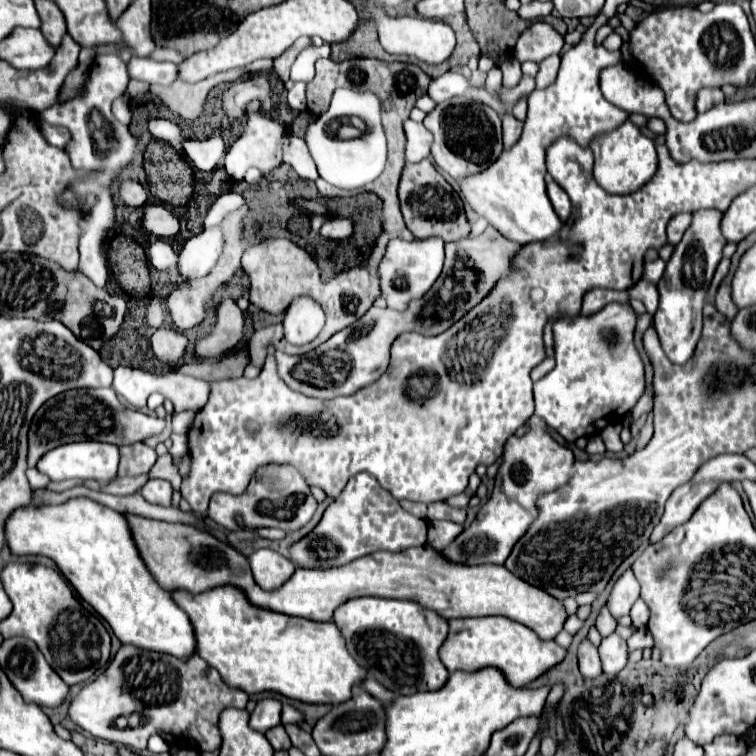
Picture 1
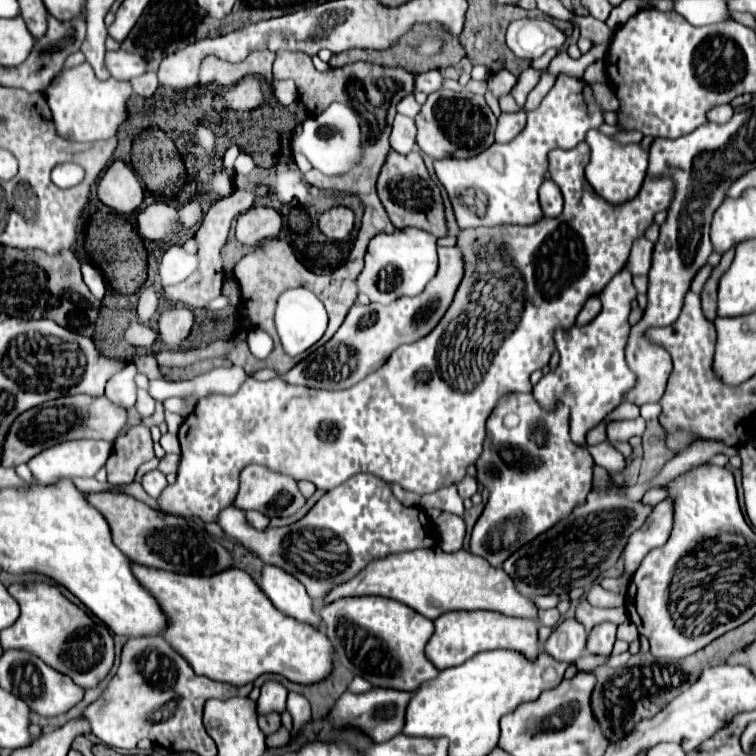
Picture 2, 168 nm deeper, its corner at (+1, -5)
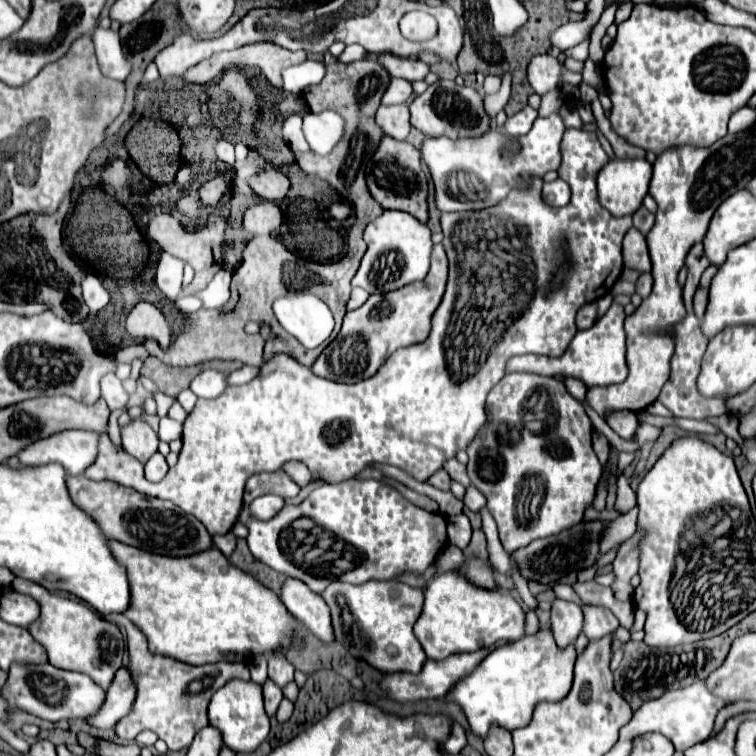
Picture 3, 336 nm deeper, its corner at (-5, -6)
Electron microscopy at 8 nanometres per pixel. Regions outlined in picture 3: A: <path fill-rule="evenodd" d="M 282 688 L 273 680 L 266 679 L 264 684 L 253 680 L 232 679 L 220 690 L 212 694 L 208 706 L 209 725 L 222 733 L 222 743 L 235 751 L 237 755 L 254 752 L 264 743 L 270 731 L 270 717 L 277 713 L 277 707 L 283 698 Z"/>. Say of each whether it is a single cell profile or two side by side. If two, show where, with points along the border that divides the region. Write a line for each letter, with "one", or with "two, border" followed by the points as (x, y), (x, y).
A: two, border (262, 685), (263, 707), (269, 717)

